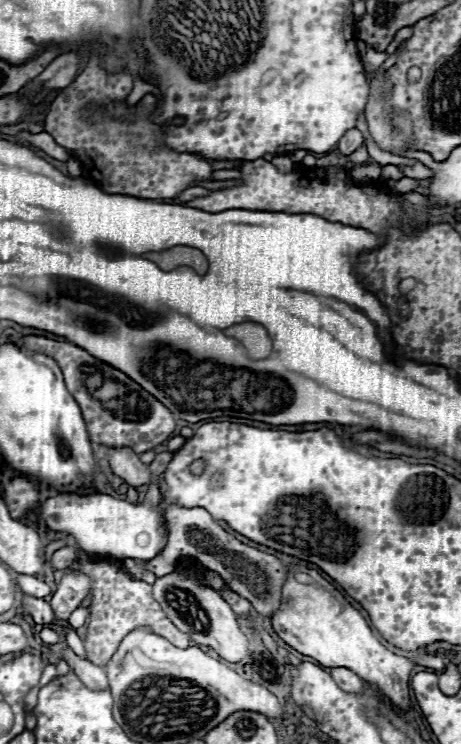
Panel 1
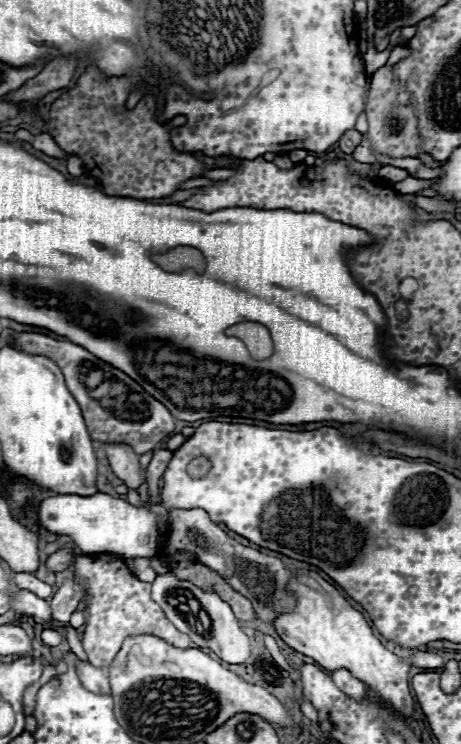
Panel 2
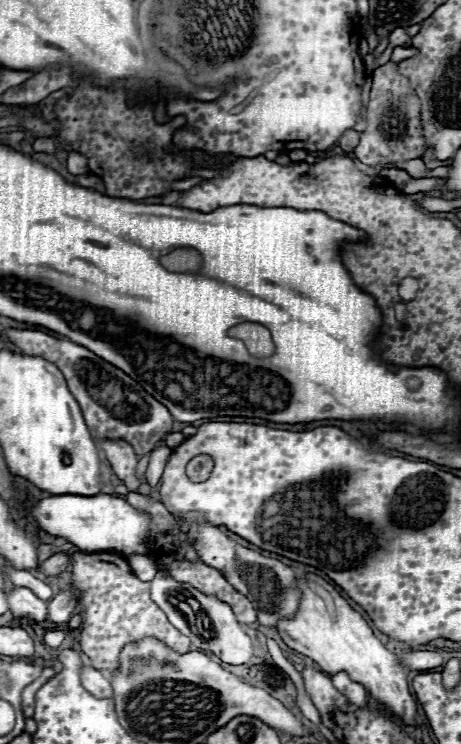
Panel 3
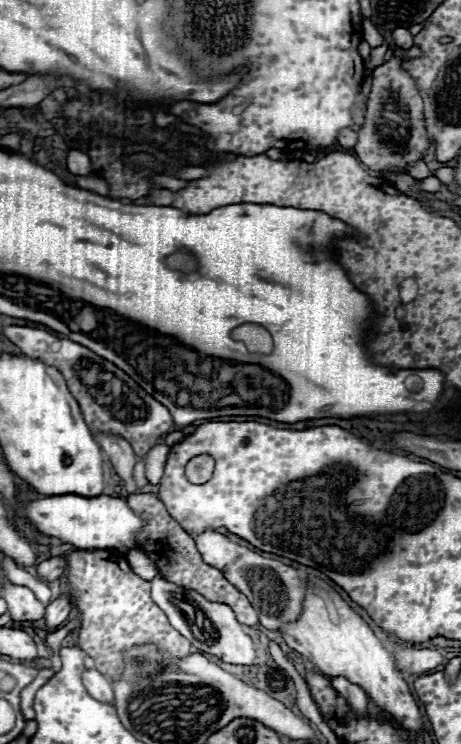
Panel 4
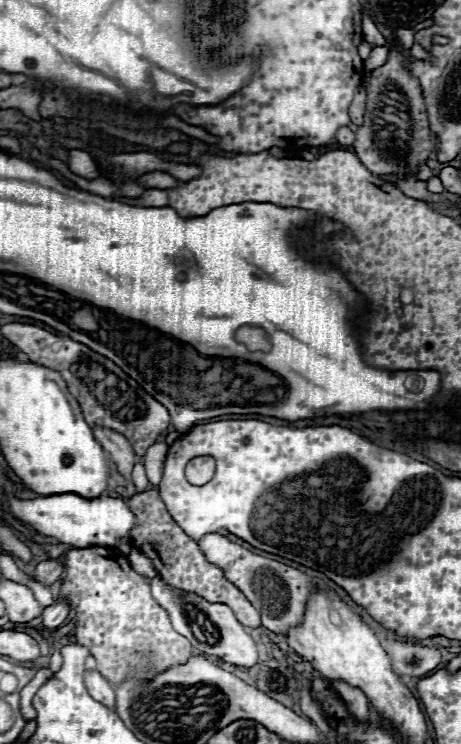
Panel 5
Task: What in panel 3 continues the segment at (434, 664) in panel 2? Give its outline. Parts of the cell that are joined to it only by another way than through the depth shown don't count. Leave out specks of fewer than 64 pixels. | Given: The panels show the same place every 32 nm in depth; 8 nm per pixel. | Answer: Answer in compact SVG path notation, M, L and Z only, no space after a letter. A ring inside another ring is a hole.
M416 650L416 652L408 652L404 656L400 656L400 660L404 662L404 666L408 666L410 670L432 670L444 664L442 656L438 652L430 652L430 650Z

